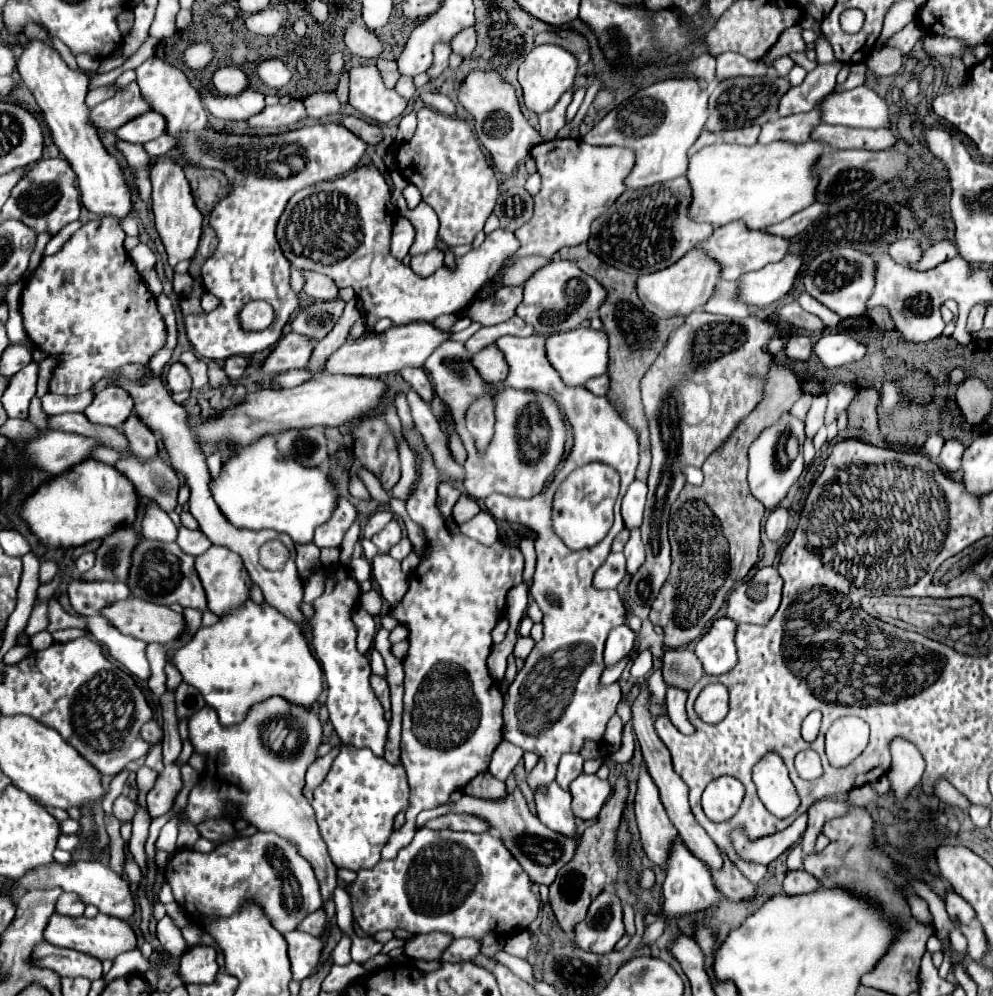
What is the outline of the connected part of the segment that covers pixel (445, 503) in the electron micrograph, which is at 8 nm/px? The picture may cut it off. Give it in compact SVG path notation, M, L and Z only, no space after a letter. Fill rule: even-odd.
M444 481L444 483L438 485L438 501L436 501L436 505L438 505L438 511L442 513L444 519L448 519L452 515L452 507L458 501L460 495L462 493L450 481Z

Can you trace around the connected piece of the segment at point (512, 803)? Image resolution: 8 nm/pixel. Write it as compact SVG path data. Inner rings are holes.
M514 773L508 775L508 779L506 779L506 791L508 791L508 795L504 799L478 799L472 795L462 795L456 803L446 803L446 805L440 805L436 809L422 811L418 815L418 829L428 819L434 819L434 817L440 817L446 813L476 815L476 817L484 819L492 831L498 831L502 843L516 857L516 861L522 865L522 869L528 873L528 877L534 885L552 885L552 881L558 875L558 869L572 859L572 853L576 849L576 839L568 839L556 831L548 829L536 815L530 813L526 799L514 781Z

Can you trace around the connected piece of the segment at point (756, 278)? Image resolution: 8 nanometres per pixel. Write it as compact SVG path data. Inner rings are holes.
M786 255L782 261L770 263L760 271L740 275L738 283L742 287L742 301L746 305L766 307L782 299L794 287L802 263L802 255Z

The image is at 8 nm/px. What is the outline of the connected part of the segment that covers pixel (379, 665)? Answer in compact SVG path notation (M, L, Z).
M372 649L372 653L370 653L370 665L372 665L372 673L374 675L386 677L386 663L384 663L384 657L380 655L380 651Z

